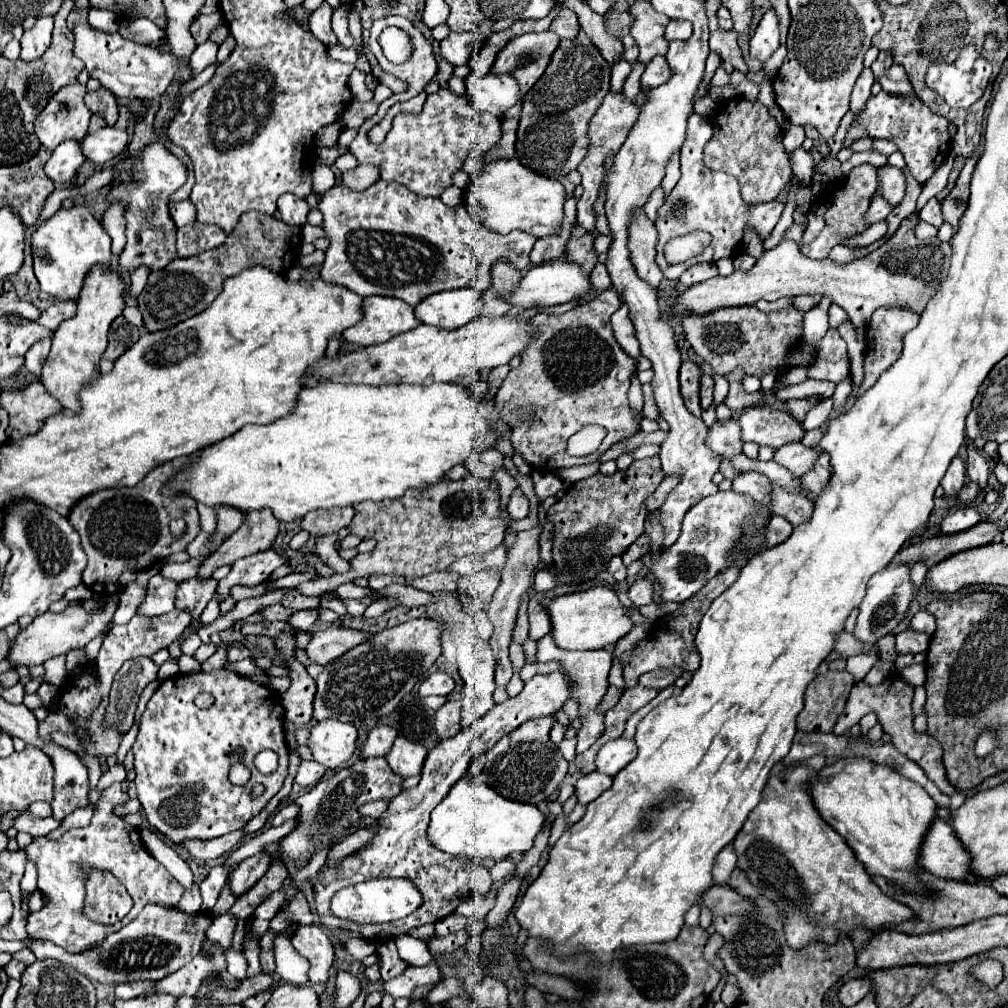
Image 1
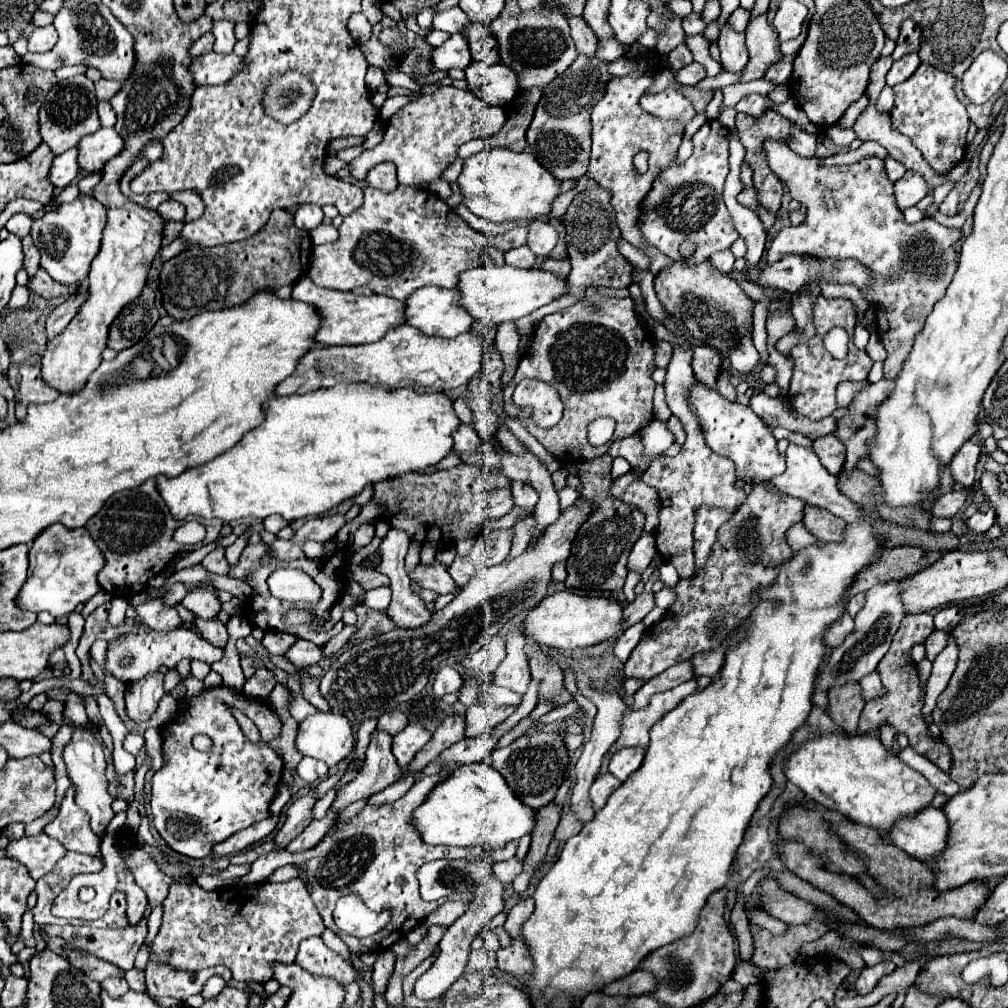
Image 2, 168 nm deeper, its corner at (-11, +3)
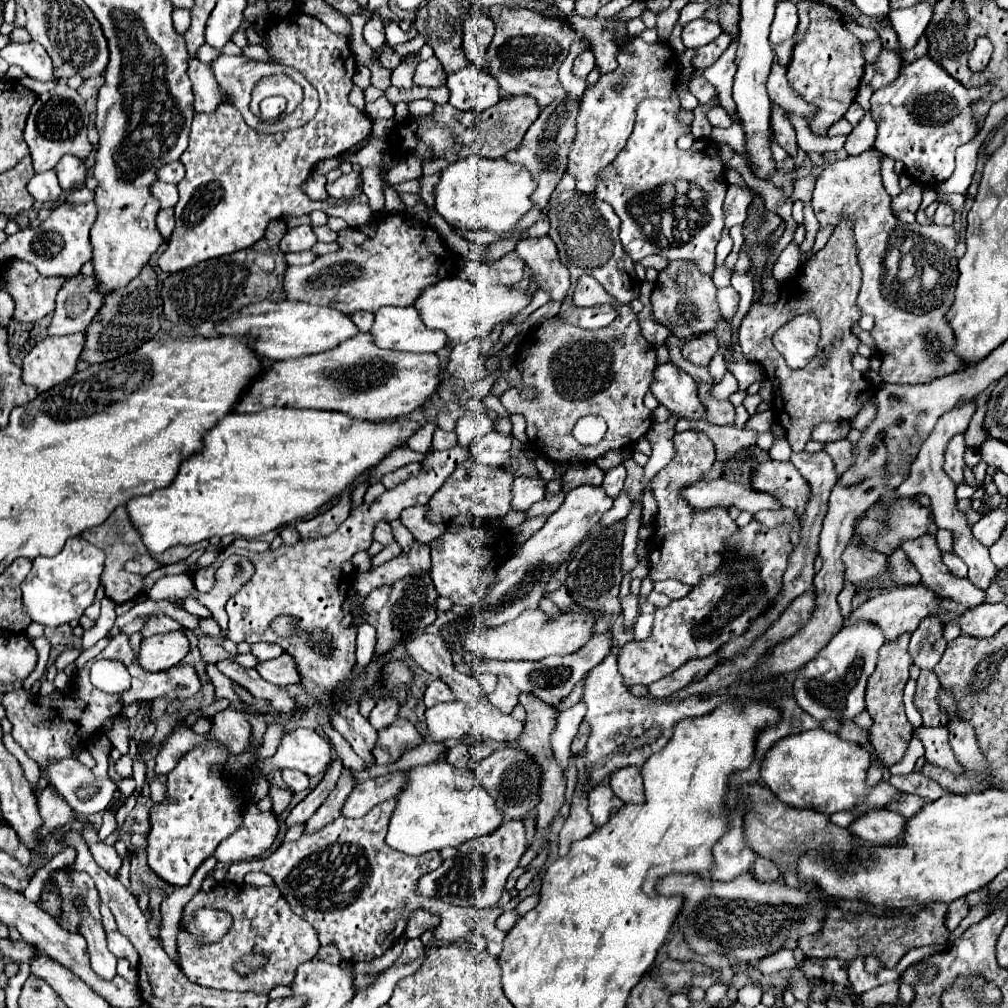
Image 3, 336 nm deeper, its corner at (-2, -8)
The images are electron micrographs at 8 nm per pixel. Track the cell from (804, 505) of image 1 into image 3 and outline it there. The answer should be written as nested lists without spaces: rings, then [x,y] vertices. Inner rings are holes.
[[[849,543],[843,555],[843,563],[847,565],[845,579],[849,583],[861,583],[861,581],[869,581],[885,573],[889,559],[877,551],[869,551],[859,545]]]

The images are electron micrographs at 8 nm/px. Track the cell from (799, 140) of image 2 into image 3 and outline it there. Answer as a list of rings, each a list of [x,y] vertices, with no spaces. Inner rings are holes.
[[[771,103],[771,127],[773,127],[773,135],[775,135],[775,141],[793,157],[797,155],[797,141],[795,141],[795,129],[791,125],[791,121],[787,119],[785,111]]]

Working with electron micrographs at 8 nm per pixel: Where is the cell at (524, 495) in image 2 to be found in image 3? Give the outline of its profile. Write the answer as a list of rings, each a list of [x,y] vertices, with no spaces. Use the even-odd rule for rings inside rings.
[[[517,477],[513,483],[513,509],[527,511],[535,501],[545,497],[545,481],[541,477]]]

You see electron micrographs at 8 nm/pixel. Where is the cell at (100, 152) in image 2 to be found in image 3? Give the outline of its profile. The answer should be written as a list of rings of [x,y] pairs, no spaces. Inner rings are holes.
[[[63,155],[61,161],[57,163],[55,171],[57,171],[57,179],[59,179],[59,185],[63,191],[73,191],[73,189],[79,189],[85,185],[87,167],[77,157]]]

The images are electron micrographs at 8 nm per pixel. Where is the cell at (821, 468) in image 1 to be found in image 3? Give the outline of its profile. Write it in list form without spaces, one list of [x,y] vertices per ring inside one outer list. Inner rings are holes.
[[[923,535],[915,541],[905,541],[903,551],[921,573],[923,585],[935,589],[939,597],[953,599],[965,605],[967,609],[985,603],[985,591],[975,589],[969,579],[957,579],[951,575],[947,565],[941,561],[941,551],[933,535]]]

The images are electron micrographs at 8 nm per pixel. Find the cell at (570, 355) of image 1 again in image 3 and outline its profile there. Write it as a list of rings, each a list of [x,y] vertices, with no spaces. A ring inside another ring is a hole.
[[[583,275],[577,281],[573,299],[575,299],[575,303],[609,303],[609,305],[613,305],[617,309],[619,315],[609,327],[591,329],[591,331],[569,325],[569,323],[561,321],[559,317],[553,317],[553,319],[547,319],[545,323],[541,323],[537,329],[533,329],[527,335],[525,345],[523,345],[523,349],[521,349],[517,361],[515,361],[515,367],[517,367],[517,371],[521,375],[521,381],[535,391],[535,399],[527,401],[525,397],[519,397],[519,387],[509,389],[499,397],[503,407],[509,413],[519,413],[519,415],[523,415],[527,419],[527,437],[529,437],[529,441],[537,447],[537,451],[543,457],[547,457],[553,463],[561,463],[561,461],[569,461],[569,463],[595,461],[603,453],[607,453],[611,449],[625,449],[625,447],[633,445],[651,427],[651,411],[643,405],[643,397],[649,391],[649,385],[653,381],[653,369],[657,365],[657,351],[641,335],[637,315],[631,311],[629,305],[617,303],[603,289],[603,285],[597,279],[589,277],[589,275]],[[589,413],[601,415],[609,425],[605,437],[597,445],[581,445],[571,435],[571,429],[573,429],[575,421],[579,417],[583,417],[583,415],[589,415]]]

